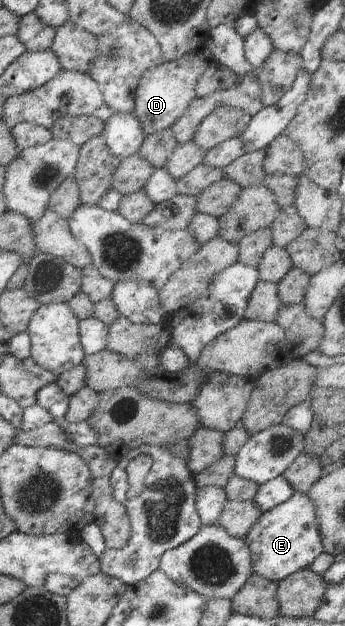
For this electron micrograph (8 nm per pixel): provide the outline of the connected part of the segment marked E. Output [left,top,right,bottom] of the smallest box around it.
[244,491,324,583]

